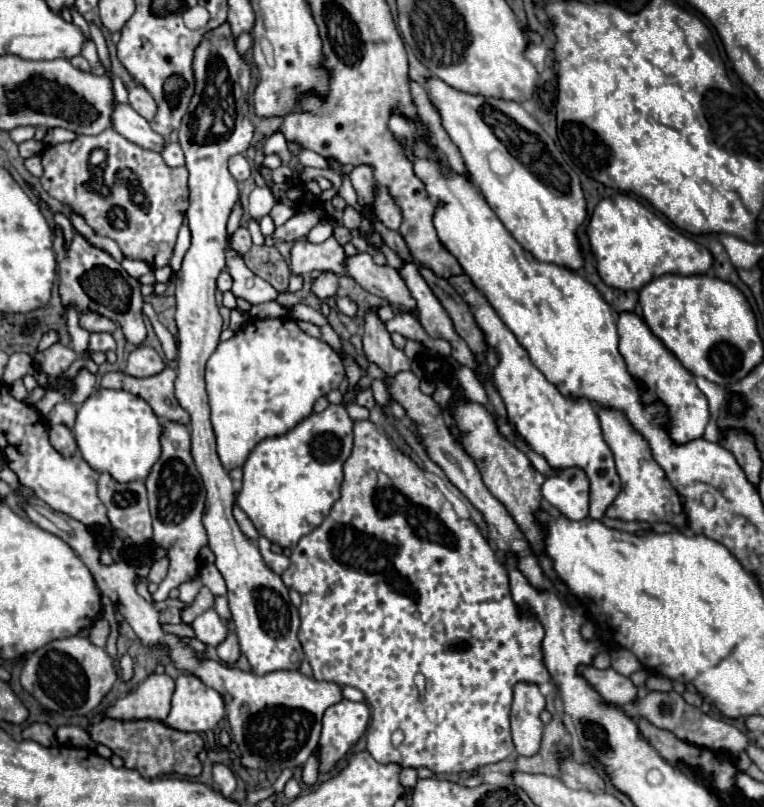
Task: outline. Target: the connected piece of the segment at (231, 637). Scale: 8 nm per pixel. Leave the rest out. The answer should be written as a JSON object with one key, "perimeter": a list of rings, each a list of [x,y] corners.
{"perimeter":[[[235,630],[227,632],[227,638],[217,646],[217,654],[225,664],[233,664],[239,658],[239,640]]]}

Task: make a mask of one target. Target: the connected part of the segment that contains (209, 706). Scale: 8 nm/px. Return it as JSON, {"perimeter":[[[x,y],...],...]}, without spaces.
{"perimeter":[[[181,674],[175,680],[171,712],[167,726],[181,732],[213,734],[219,720],[225,716],[225,704],[217,690],[205,686],[193,674]]]}

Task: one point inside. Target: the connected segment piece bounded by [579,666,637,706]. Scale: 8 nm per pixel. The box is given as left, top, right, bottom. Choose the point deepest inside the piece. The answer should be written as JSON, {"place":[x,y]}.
{"place":[614,687]}

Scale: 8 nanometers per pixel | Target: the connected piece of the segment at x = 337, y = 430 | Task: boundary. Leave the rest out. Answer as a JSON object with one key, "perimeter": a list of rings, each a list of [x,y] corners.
{"perimeter":[[[329,404],[323,412],[307,416],[293,430],[261,440],[249,454],[243,466],[243,488],[237,496],[237,506],[249,516],[253,526],[261,536],[281,548],[293,548],[297,542],[313,532],[323,518],[329,514],[331,506],[339,498],[339,486],[343,484],[343,464],[353,448],[353,420],[347,408],[341,404]]]}

